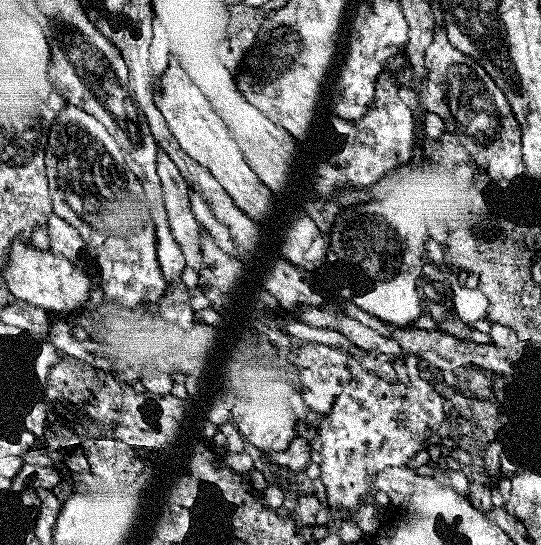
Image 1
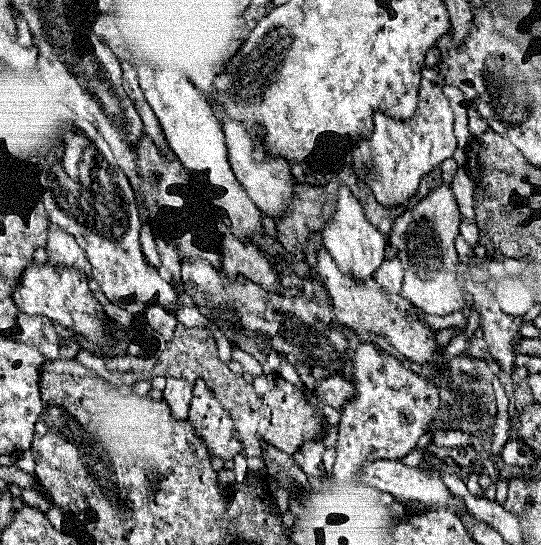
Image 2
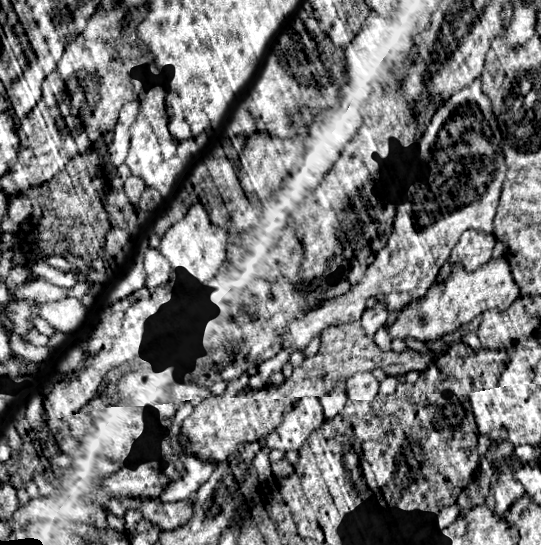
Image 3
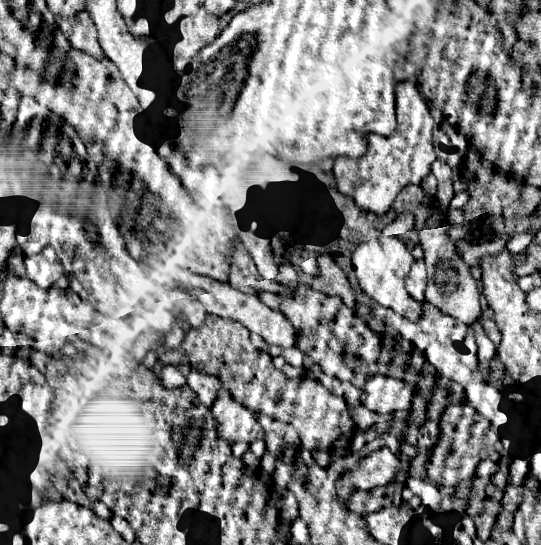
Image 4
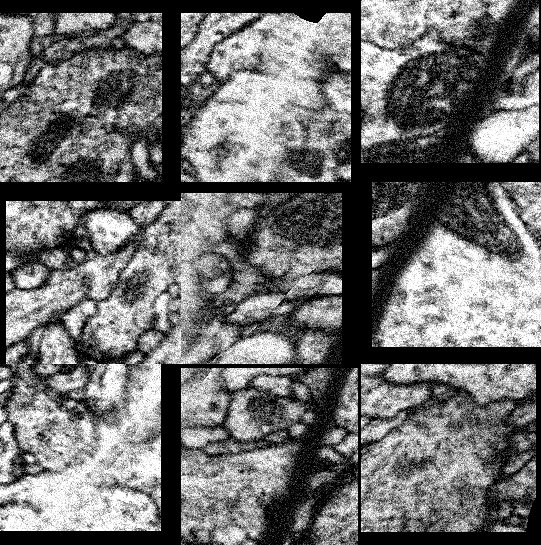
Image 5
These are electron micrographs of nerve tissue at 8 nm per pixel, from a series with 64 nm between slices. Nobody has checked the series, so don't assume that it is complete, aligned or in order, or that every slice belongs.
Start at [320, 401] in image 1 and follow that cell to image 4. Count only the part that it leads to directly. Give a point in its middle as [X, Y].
[381, 394]

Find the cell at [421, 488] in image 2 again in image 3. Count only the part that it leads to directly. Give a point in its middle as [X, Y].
[140, 479]

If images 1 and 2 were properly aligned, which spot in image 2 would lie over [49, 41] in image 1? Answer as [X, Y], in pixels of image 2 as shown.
[46, 45]

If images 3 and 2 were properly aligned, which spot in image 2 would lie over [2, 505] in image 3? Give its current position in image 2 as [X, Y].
[516, 513]

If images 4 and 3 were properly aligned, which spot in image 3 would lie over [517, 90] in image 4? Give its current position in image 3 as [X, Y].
[45, 93]

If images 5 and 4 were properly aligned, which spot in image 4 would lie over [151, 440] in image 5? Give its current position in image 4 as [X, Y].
[507, 370]

